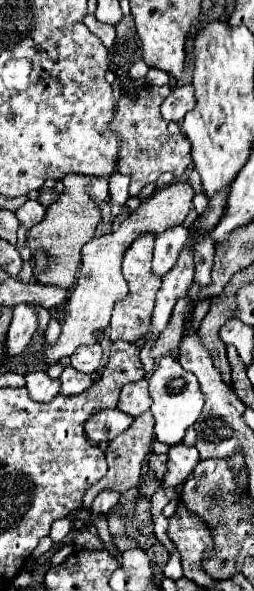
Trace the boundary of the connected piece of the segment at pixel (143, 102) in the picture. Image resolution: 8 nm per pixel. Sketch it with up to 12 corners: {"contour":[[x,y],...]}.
{"contour":[[171,85],[121,95],[111,131],[129,193],[191,165],[177,123],[161,117]]}

